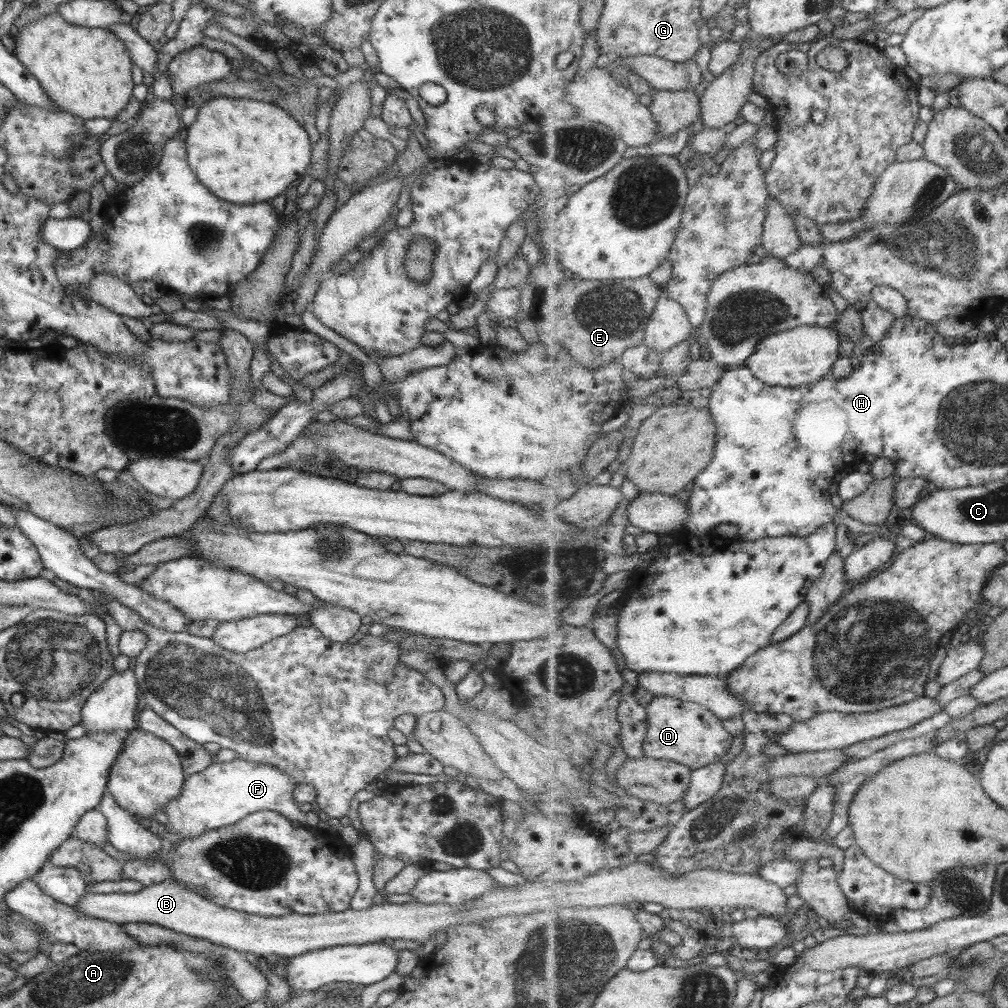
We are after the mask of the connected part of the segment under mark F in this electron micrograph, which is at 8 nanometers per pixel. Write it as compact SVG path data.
M241 758L212 762L201 772L184 778L179 794L160 812L159 823L165 826L168 833L179 835L180 841L195 839L209 830L230 826L258 811L277 812L289 822L304 824L305 813L298 809L292 797L295 785L284 772L268 764L257 764Z

